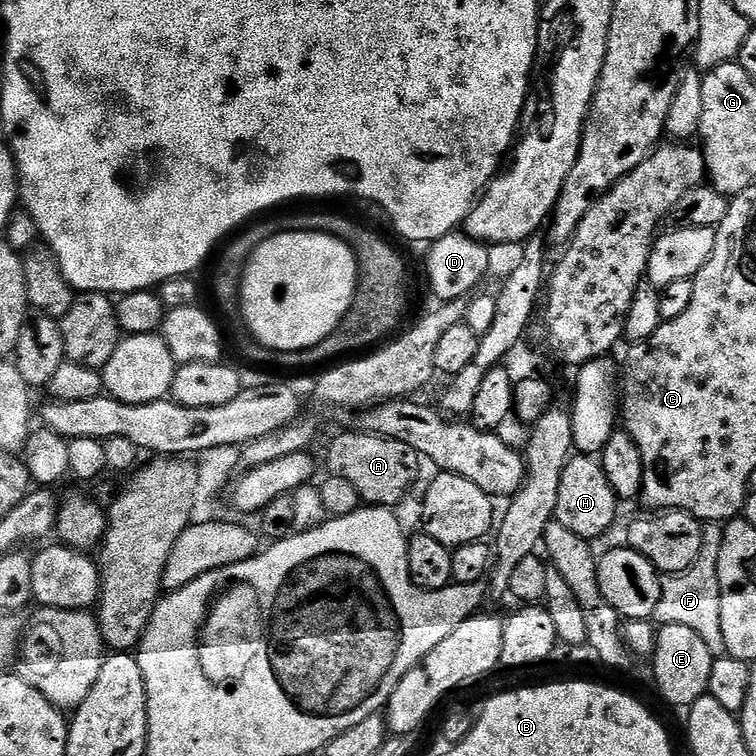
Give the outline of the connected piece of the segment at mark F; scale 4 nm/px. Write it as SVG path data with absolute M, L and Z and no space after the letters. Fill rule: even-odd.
M723 523L704 524L702 550L698 550L694 566L663 577L660 585L660 601L654 617L657 625L690 626L690 630L694 630L694 634L699 634L702 642L710 646L713 657L723 656L726 653L726 638L722 638L722 598L718 586L718 554L722 550L723 537Z

